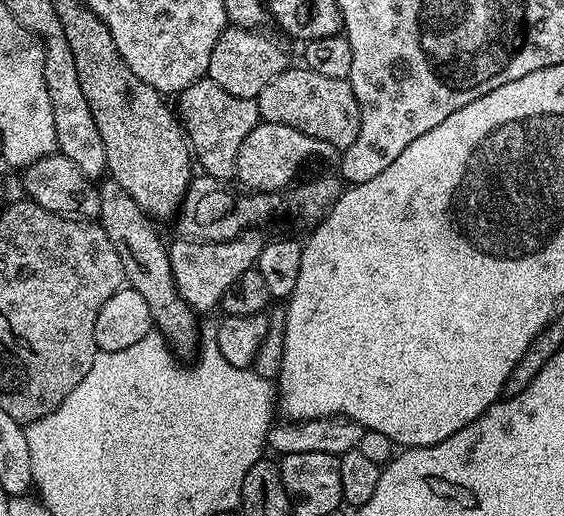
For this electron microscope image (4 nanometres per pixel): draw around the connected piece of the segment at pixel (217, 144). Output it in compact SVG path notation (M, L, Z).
M206 78L198 80L190 84L184 92L178 93L179 108L177 107L177 116L181 121L187 143L193 153L194 159L197 161L206 175L225 180L228 182L236 179L235 163L237 162L237 150L241 150L241 142L245 142L245 138L249 138L249 130L253 130L261 123L259 115L259 105L255 100L246 100L245 98L237 98L233 94L229 94L225 90L221 90L221 86L217 86L217 82Z

